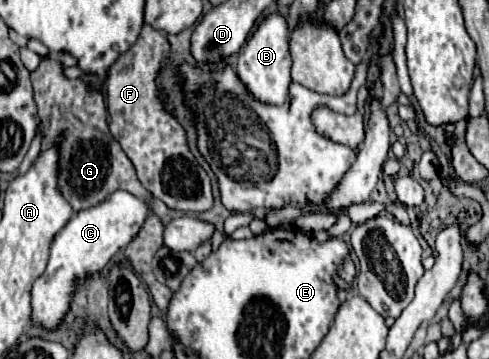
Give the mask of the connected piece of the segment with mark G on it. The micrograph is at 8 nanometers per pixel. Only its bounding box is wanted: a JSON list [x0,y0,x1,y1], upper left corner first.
[30,59,152,213]

